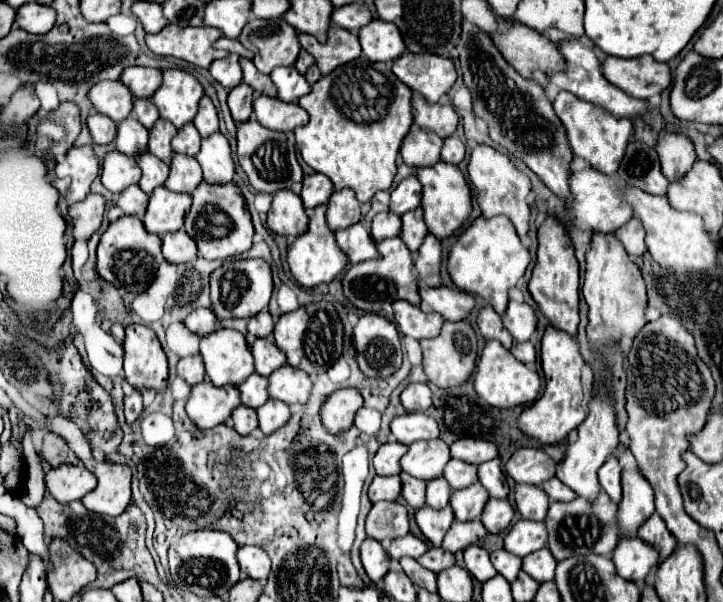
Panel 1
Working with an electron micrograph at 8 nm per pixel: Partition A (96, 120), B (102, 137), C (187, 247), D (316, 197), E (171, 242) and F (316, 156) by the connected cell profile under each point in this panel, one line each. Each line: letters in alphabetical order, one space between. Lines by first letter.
A B
C E
D
F

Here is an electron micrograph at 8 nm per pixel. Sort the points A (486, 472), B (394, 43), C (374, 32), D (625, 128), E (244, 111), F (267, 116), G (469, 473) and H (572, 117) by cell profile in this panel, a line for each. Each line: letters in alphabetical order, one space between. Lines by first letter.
A
B C
D H
E
F
G

